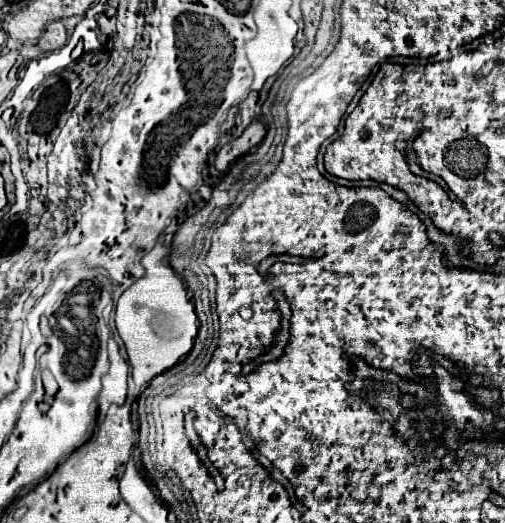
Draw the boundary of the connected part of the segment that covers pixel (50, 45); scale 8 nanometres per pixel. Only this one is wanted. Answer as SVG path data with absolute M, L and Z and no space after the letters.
M54 20L46 26L46 30L44 30L44 34L42 34L42 38L38 40L36 46L44 54L44 52L52 52L56 48L62 48L64 42L66 42L66 28L60 20Z

